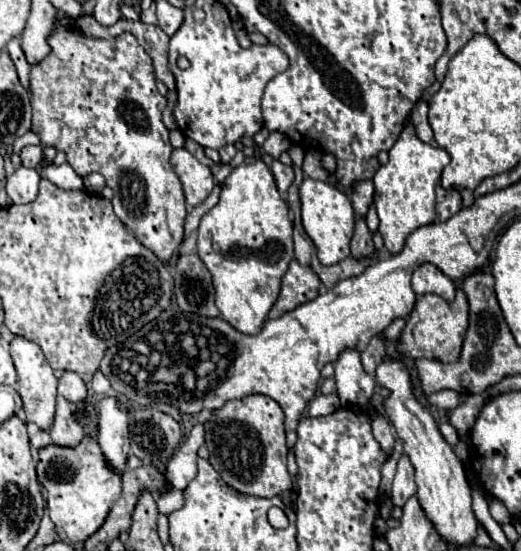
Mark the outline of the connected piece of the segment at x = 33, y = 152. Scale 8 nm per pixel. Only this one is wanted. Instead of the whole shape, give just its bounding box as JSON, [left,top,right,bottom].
[21,26,187,260]

